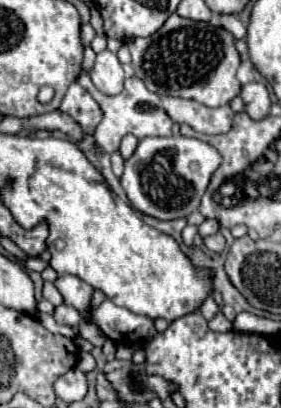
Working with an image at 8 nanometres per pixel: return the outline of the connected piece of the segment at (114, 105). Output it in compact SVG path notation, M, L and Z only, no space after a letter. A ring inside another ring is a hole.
M85 70L81 72L81 76L79 76L77 82L79 82L83 88L87 88L87 92L91 92L91 96L99 102L99 106L101 106L101 110L103 110L103 120L101 120L101 124L99 124L97 130L95 130L95 142L97 142L105 152L109 152L109 154L111 154L111 152L117 152L119 142L121 142L121 138L123 138L125 134L135 134L139 140L143 140L143 138L147 138L147 136L171 136L171 126L173 126L173 122L171 122L171 118L167 116L167 112L165 112L165 108L163 108L163 104L161 104L161 98L159 98L157 94L149 92L139 78L133 76L133 78L125 80L125 88L123 88L123 92L117 94L117 96L105 96L105 94L101 94L101 92L93 86L93 82L91 82L91 78L87 76Z

